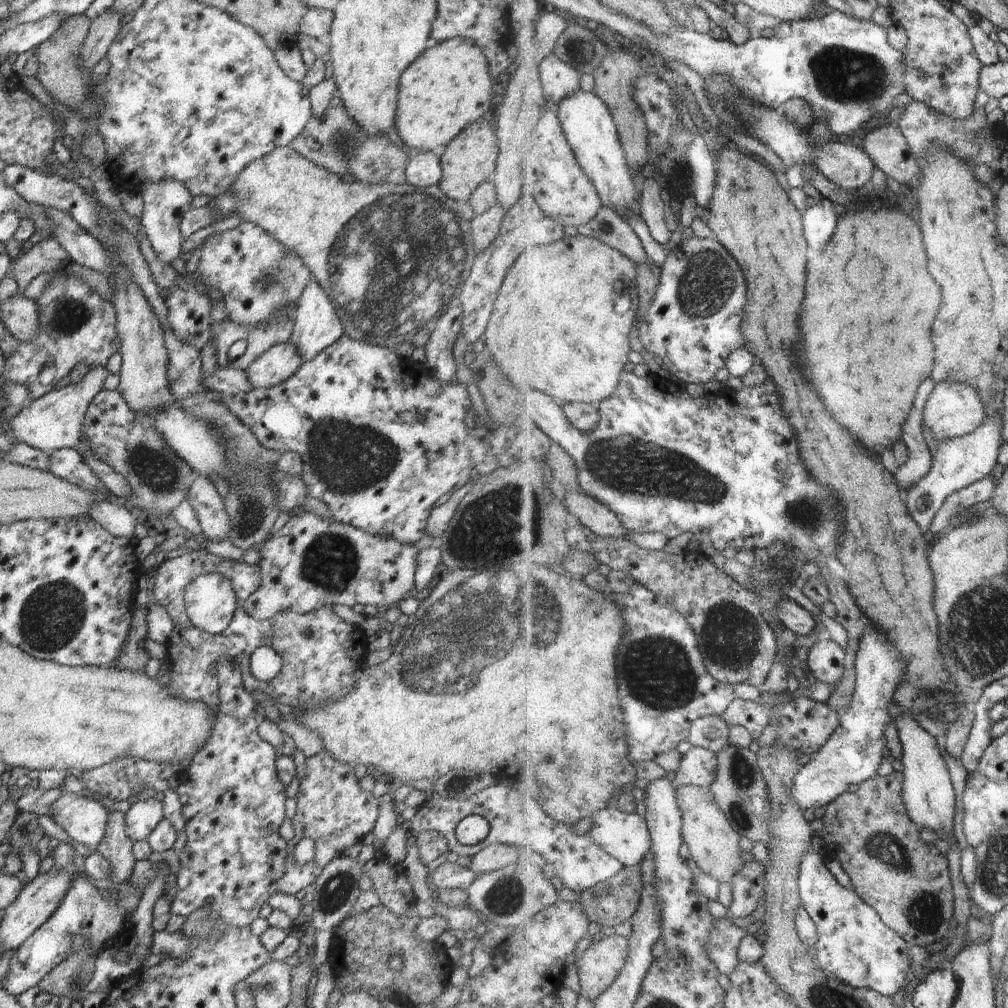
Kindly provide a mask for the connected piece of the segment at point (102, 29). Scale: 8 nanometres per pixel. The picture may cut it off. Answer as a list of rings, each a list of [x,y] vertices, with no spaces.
[[[106,10],[91,20],[81,50],[81,62],[85,70],[90,70],[107,56],[110,45],[123,27],[123,17],[122,13]]]

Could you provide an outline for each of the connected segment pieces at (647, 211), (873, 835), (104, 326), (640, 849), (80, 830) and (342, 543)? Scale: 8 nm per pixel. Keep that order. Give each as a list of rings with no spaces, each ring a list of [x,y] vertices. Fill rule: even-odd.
[[[650,177],[641,185],[643,189],[641,216],[649,225],[653,238],[662,245],[668,244],[672,240],[673,230],[669,230],[666,224],[666,202],[662,198],[664,186],[660,182],[660,177]]]
[[[893,771],[893,773],[887,777],[876,775],[874,778],[863,782],[860,788],[856,792],[846,791],[840,795],[831,805],[826,807],[826,812],[821,818],[824,829],[822,835],[826,840],[826,859],[838,861],[843,870],[845,870],[852,880],[852,888],[868,903],[871,904],[881,914],[883,919],[887,921],[889,925],[896,932],[900,933],[911,946],[928,946],[928,944],[934,944],[934,942],[940,942],[944,940],[947,935],[952,935],[952,919],[955,918],[955,884],[951,875],[951,860],[948,856],[942,854],[942,850],[938,846],[928,844],[922,838],[920,834],[921,826],[911,817],[907,802],[904,796],[905,789],[905,774],[903,772]]]
[[[56,272],[55,277],[53,279],[53,282],[51,284],[48,283],[46,289],[39,297],[38,301],[35,302],[37,304],[37,307],[39,308],[39,331],[37,332],[37,335],[34,339],[32,339],[32,342],[29,343],[19,343],[18,348],[16,349],[16,352],[9,356],[7,359],[5,359],[5,368],[2,377],[5,379],[11,380],[13,383],[20,383],[24,386],[28,387],[29,390],[29,397],[31,400],[40,398],[41,396],[44,396],[45,394],[48,394],[50,391],[54,390],[54,386],[64,378],[69,372],[74,368],[75,364],[78,364],[79,362],[85,362],[89,368],[96,368],[96,366],[104,367],[106,368],[106,364],[108,364],[108,359],[114,352],[119,350],[120,348],[120,337],[118,336],[118,331],[116,328],[117,318],[115,315],[115,308],[113,307],[112,303],[109,303],[107,300],[104,300],[98,293],[95,293],[89,285],[83,281],[80,280],[76,275],[68,275],[65,272]]]
[[[608,806],[598,811],[590,834],[625,866],[642,865],[653,850],[653,836],[647,817],[638,812],[622,812],[619,807]]]
[[[64,793],[51,804],[48,815],[58,826],[62,826],[72,842],[86,844],[96,852],[97,844],[100,844],[108,824],[109,805],[104,805],[93,797],[87,797],[81,793]]]
[[[298,511],[281,530],[263,542],[258,550],[262,557],[258,564],[261,585],[243,602],[243,607],[248,616],[259,621],[271,619],[281,610],[303,615],[332,604],[346,604],[350,608],[354,604],[365,604],[388,609],[414,593],[414,572],[418,555],[414,545],[403,545],[392,537],[371,535],[340,521],[330,524],[314,512]]]

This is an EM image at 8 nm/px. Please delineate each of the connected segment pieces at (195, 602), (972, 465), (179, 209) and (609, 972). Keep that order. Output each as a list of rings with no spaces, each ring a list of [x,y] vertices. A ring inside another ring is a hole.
[[[210,572],[198,575],[186,587],[183,602],[196,628],[219,635],[228,628],[235,613],[235,590],[224,575]]]
[[[1003,414],[1000,417],[990,417],[970,436],[939,442],[931,473],[908,490],[906,493],[908,496],[905,496],[911,515],[918,521],[927,535],[930,535],[939,510],[945,505],[945,501],[951,494],[983,481],[996,470],[1000,450],[1002,450],[1002,444],[1005,443],[1003,422]]]
[[[160,181],[159,183],[148,183],[142,186],[143,191],[143,215],[141,226],[147,234],[151,247],[156,251],[158,260],[165,265],[170,264],[175,258],[181,256],[180,247],[184,240],[179,229],[185,212],[191,209],[192,193],[178,181]]]
[[[611,935],[600,940],[588,941],[577,961],[581,994],[596,1002],[623,972],[631,956],[628,936]]]

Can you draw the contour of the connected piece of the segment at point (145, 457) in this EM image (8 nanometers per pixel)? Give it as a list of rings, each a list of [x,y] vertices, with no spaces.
[[[102,389],[92,399],[92,402],[90,403],[90,406],[88,407],[88,410],[85,414],[82,436],[84,436],[84,440],[88,442],[90,450],[92,450],[92,452],[94,452],[94,454],[96,454],[96,456],[98,456],[101,461],[104,461],[106,464],[112,465],[112,468],[114,468],[116,472],[122,473],[122,476],[124,478],[127,478],[128,484],[132,487],[132,490],[134,491],[134,497],[132,499],[126,499],[125,501],[131,502],[132,506],[136,508],[142,508],[142,510],[146,510],[148,515],[154,514],[154,516],[157,516],[160,519],[170,515],[172,510],[174,510],[174,508],[176,508],[184,500],[184,497],[189,492],[191,484],[194,482],[194,480],[196,480],[196,477],[198,476],[188,466],[188,464],[186,464],[179,456],[176,456],[176,453],[172,452],[170,448],[168,448],[168,445],[163,441],[159,432],[156,432],[156,430],[154,430],[153,428],[146,428],[145,423],[142,423],[140,418],[136,418],[135,412],[128,406],[128,404],[126,404],[126,401],[124,400],[124,397],[122,396],[120,390],[109,391],[106,389]]]

